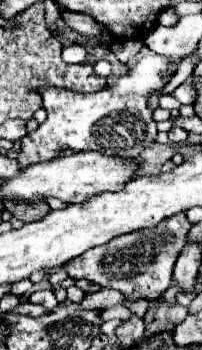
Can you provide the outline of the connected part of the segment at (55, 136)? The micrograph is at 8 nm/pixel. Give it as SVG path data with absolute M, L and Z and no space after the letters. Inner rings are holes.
M148 53L134 65L134 69L130 73L120 77L114 87L106 87L106 89L96 91L96 93L74 93L74 91L60 89L60 87L40 87L38 93L42 95L42 101L44 101L42 107L46 109L48 119L36 131L28 133L22 139L22 151L18 155L20 169L26 169L26 167L30 167L34 163L40 163L40 161L50 161L66 149L100 151L104 155L118 155L118 157L140 155L154 141L154 137L158 133L156 121L152 119L152 111L146 107L146 101L154 91L160 91L160 89L166 87L162 71L168 69L170 65L178 65L178 61L168 61L166 57L160 57L156 53Z

